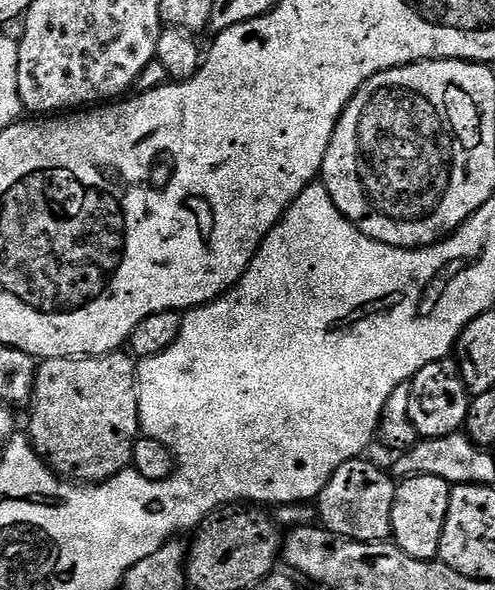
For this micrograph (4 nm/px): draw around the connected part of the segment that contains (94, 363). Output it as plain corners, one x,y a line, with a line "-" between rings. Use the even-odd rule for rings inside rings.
124,350
105,356
71,356
39,361
34,399
30,404
32,421
28,424
26,435
32,442
32,449
56,475
81,484
100,484
131,465
132,451
142,436
137,371
137,361

